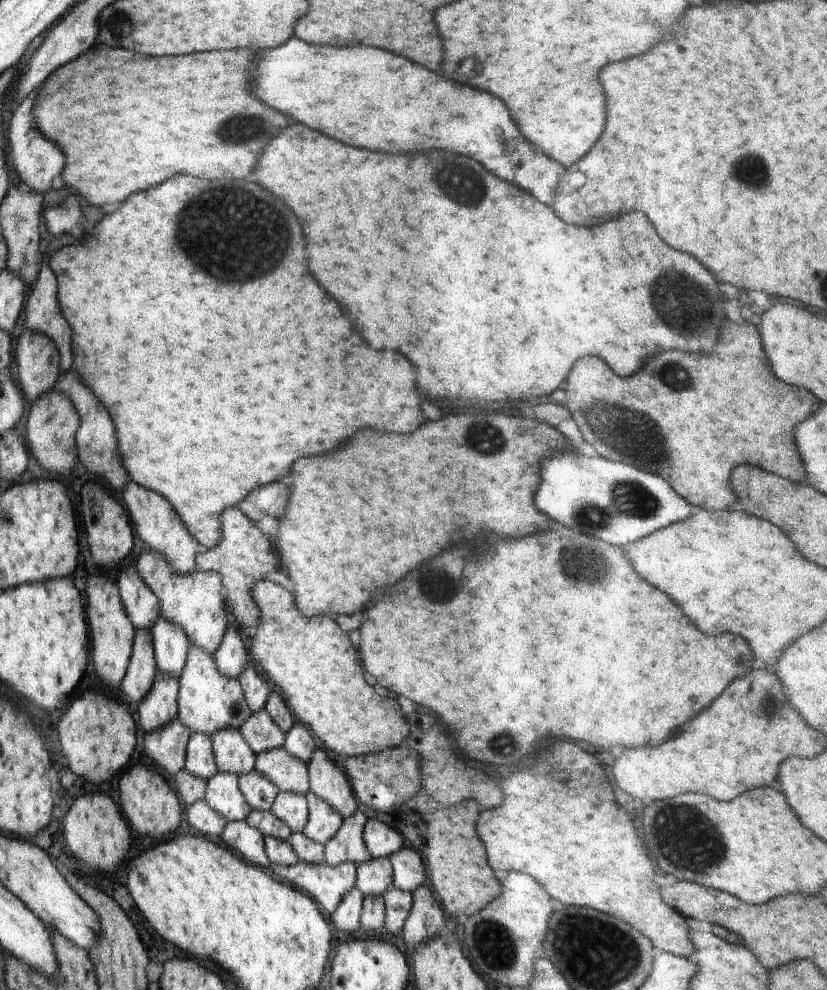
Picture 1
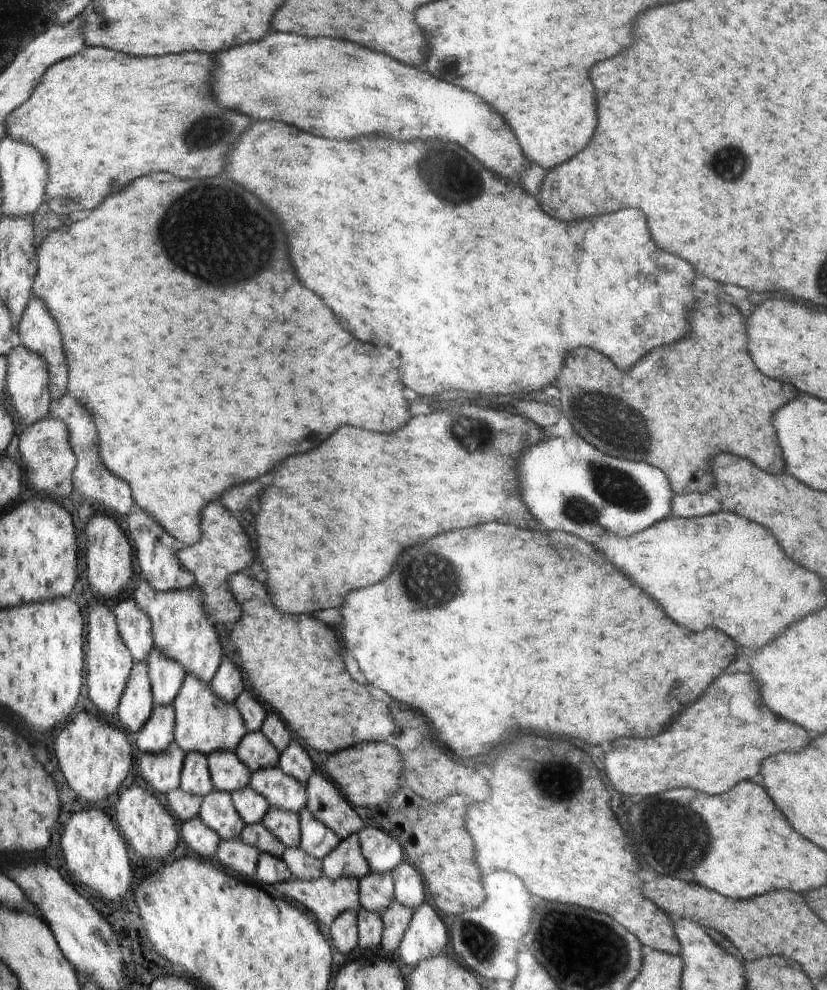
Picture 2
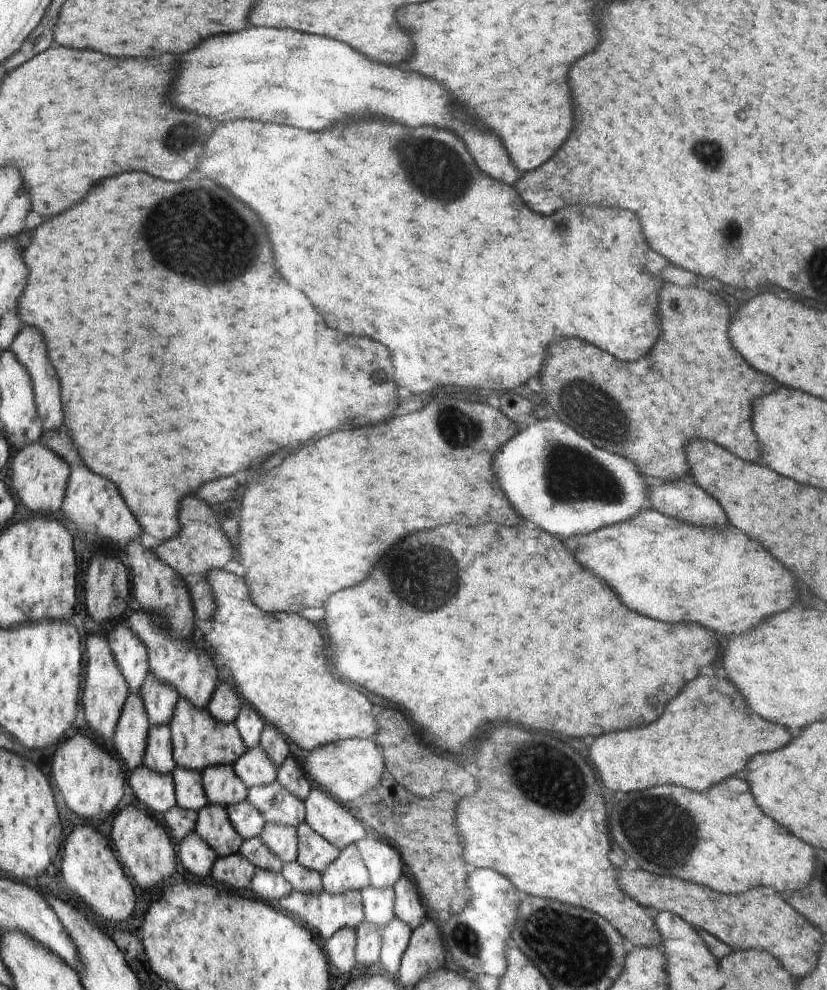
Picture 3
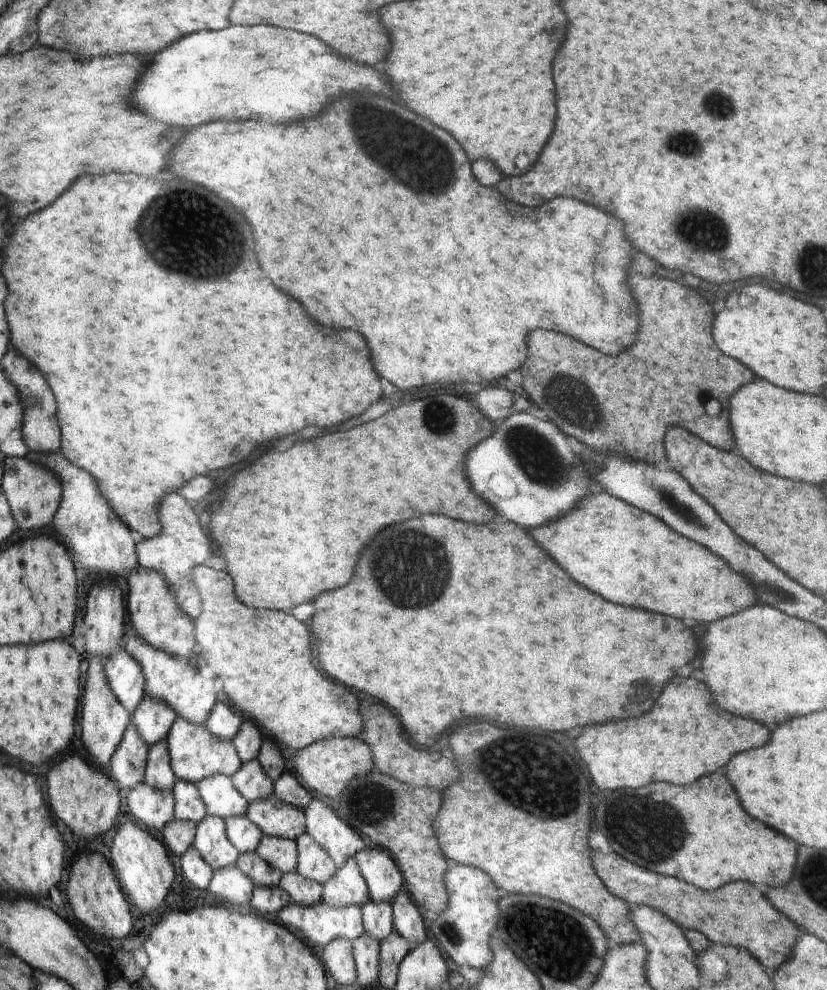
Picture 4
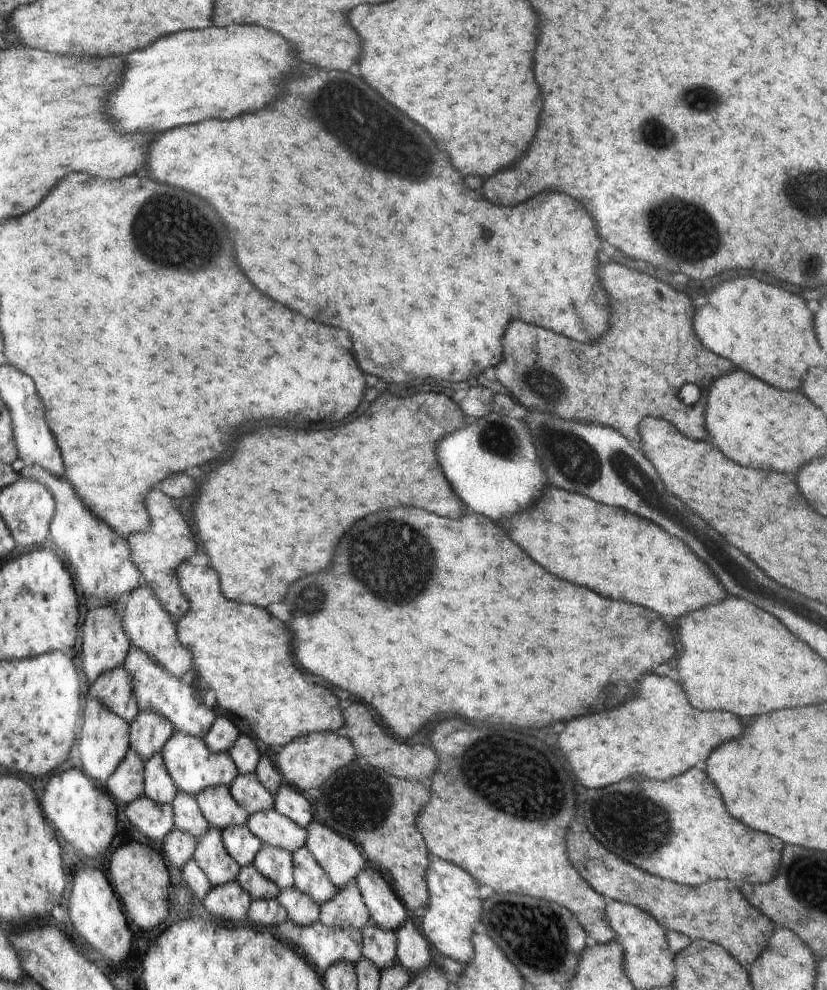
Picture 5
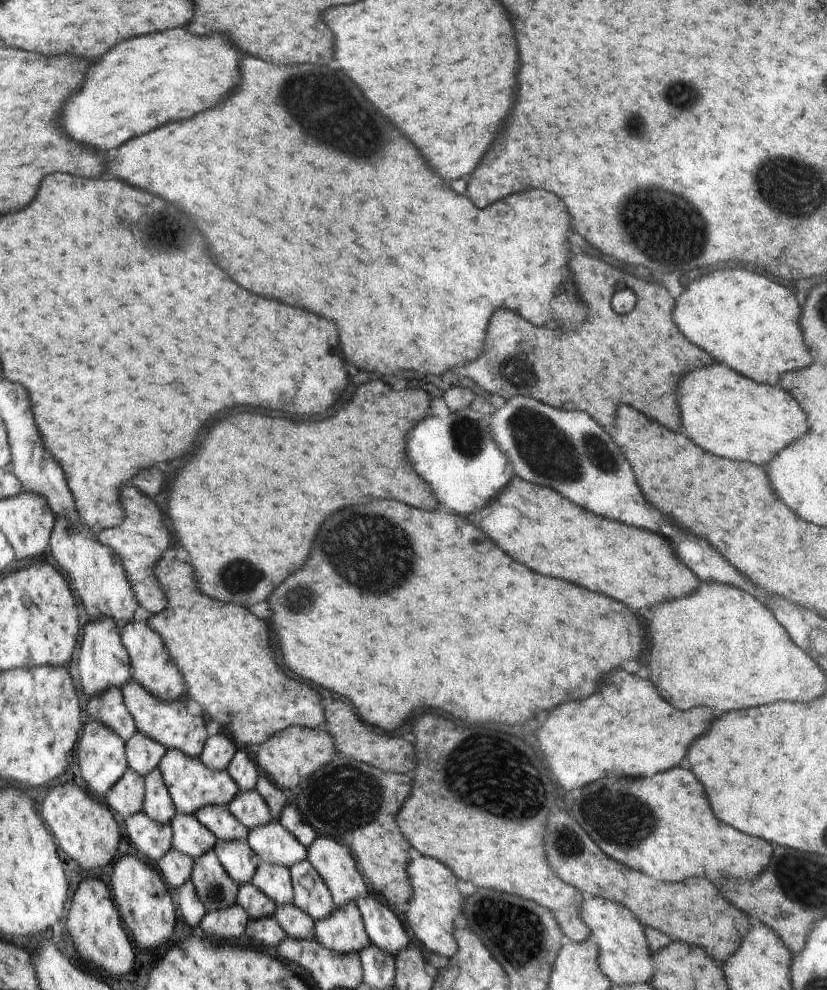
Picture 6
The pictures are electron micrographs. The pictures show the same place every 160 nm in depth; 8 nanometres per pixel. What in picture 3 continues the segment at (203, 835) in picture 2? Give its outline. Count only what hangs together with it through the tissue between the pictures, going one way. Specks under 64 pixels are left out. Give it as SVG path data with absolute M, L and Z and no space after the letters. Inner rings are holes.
M194 830L188 833L180 842L178 856L186 870L198 876L206 878L211 874L213 864L216 862L215 850Z

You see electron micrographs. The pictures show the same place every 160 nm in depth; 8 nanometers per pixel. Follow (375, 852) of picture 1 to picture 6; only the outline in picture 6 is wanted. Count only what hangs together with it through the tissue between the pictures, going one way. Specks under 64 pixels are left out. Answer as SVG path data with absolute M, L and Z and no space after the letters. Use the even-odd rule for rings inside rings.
M368 893L355 900L369 941L379 949L396 956L410 944L408 933L392 908Z

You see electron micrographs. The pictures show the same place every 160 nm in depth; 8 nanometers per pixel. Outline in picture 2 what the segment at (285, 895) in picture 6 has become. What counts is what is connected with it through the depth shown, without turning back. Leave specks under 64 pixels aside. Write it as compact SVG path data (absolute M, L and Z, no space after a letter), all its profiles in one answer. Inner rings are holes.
M270 806L262 824L286 847L298 847L301 841L299 813Z

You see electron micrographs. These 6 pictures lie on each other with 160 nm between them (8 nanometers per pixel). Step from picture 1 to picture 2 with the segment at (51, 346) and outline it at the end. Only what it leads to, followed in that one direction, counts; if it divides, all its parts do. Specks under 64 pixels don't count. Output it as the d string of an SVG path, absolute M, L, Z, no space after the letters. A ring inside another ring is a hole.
M24 345L17 346L7 354L5 397L14 408L24 429L49 414L51 392L49 391L49 366L46 359Z

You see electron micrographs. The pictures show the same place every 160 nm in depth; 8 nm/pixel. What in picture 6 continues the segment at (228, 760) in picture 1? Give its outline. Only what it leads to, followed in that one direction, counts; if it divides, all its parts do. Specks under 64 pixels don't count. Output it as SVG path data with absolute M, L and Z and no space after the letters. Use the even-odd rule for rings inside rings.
M208 805L196 812L199 819L218 840L246 841L250 830L231 813L228 805Z

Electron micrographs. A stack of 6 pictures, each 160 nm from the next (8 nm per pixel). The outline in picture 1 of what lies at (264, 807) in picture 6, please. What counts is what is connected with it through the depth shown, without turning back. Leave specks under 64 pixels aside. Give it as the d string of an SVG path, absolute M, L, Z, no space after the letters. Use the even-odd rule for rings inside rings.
M265 706L251 713L239 731L255 754L282 747L285 743L285 732L272 720Z

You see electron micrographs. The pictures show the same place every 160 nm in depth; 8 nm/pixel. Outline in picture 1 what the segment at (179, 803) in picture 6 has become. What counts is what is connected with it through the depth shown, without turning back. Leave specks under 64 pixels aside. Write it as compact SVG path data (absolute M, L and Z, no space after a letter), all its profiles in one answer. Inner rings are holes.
M191 645L188 649L187 659L178 682L178 718L192 733L211 736L220 729L238 729L251 716L252 710L248 706L246 693L239 680L222 674L214 656L199 649L198 645Z

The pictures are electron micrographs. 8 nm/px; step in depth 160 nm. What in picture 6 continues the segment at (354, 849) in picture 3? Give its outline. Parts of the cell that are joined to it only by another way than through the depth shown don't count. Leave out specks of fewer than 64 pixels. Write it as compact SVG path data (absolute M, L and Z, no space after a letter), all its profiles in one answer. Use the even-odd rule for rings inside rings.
M354 901L335 908L329 915L316 921L314 936L326 948L344 954L359 954L371 943Z

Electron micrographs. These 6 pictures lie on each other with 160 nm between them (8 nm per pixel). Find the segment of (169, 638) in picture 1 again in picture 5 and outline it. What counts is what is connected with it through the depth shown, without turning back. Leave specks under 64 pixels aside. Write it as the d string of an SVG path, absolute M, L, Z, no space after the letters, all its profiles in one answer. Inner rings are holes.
M142 712L130 723L130 748L146 762L161 753L163 746L174 736L175 727L163 716L155 712Z

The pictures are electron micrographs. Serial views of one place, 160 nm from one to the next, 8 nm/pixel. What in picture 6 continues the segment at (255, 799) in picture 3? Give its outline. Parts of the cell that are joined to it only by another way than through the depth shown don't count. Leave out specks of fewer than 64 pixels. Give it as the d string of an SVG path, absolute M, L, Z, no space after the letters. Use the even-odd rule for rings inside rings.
M278 821L252 829L247 841L260 861L290 868L307 858L307 848Z

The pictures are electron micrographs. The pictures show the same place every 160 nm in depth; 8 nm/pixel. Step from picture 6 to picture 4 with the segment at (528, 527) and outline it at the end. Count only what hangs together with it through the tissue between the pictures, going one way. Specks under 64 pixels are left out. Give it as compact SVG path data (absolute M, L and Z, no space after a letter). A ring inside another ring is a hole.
M608 494L584 498L578 504L578 508L562 520L550 526L536 528L534 538L562 566L562 570L568 572L572 580L600 594L604 600L616 604L646 608L680 620L688 618L698 622L714 622L758 604L753 584L743 574L736 574L734 570L730 570L726 562L720 562L716 554L710 554L708 550L704 550L704 546L676 534L653 514Z

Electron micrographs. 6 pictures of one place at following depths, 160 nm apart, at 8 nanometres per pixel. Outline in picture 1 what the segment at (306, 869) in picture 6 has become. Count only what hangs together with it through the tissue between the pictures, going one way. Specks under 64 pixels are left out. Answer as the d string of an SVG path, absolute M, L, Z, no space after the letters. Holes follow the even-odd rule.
M312 791L306 794L308 803L308 820L303 833L310 839L325 844L338 832L343 816L328 803L318 798Z

